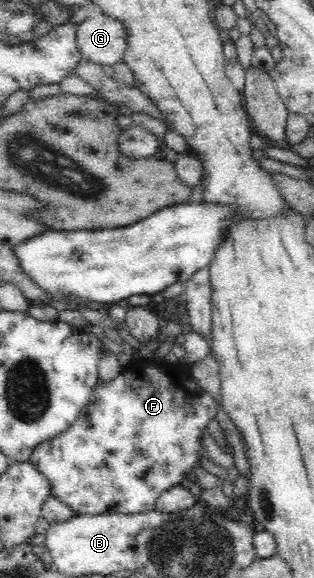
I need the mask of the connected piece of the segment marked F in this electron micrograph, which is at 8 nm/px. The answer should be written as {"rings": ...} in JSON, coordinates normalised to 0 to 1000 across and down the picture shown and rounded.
{"rings":[[[494,621],[484,625],[465,623],[455,640],[446,644],[446,651],[439,651],[439,644],[417,640],[417,631],[395,638],[392,645],[376,647],[347,664],[312,657],[312,668],[299,671],[290,692],[280,692],[274,702],[261,702],[242,730],[229,732],[197,751],[182,751],[172,758],[131,765],[92,789],[92,798],[105,801],[108,810],[159,834],[162,858],[226,875],[242,891],[363,889],[369,886],[382,889],[433,889],[484,882],[494,879],[500,862],[516,851],[573,839],[583,827],[615,824],[618,806],[634,803],[637,789],[656,787],[656,792],[666,792],[659,782],[643,773],[643,754],[656,751],[662,732],[685,723],[688,713],[694,713],[694,692],[662,682],[650,671],[640,671],[624,657],[615,657],[599,645],[596,635],[573,631],[535,633]]]}

